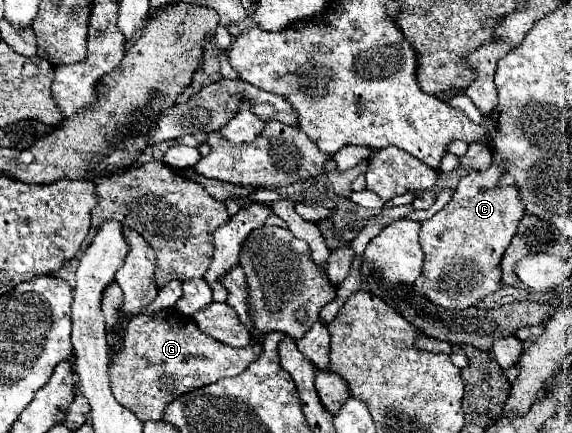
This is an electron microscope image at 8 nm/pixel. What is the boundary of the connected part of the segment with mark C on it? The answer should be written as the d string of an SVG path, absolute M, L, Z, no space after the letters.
M495 164L483 172L469 172L461 178L445 208L421 222L423 228L419 236L425 260L413 290L431 298L431 302L445 310L465 310L501 288L499 264L525 214L517 190L513 186L501 188L497 184L501 174L503 170Z

